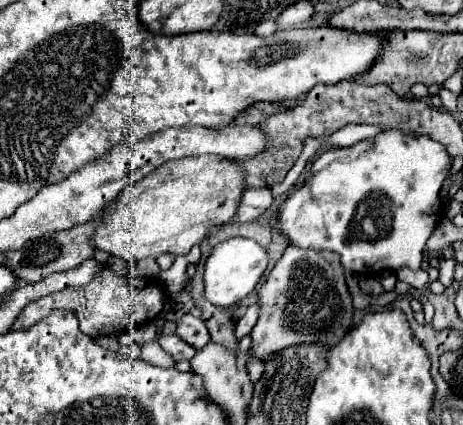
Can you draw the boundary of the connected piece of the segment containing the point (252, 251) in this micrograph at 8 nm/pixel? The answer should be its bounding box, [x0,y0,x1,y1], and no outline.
[204,239,268,307]

